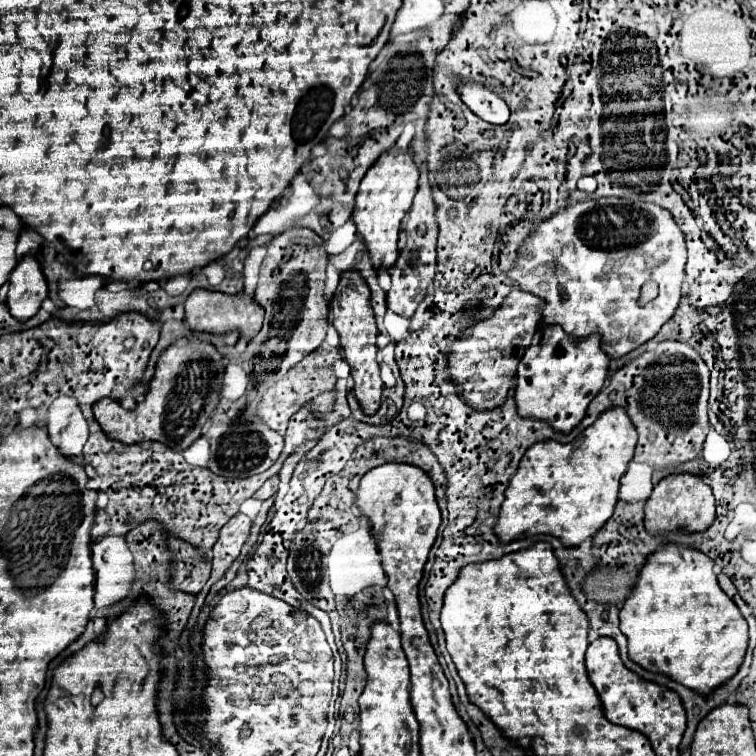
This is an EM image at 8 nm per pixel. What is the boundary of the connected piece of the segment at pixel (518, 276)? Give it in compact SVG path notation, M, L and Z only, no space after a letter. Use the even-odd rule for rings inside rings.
M610 196L560 208L548 220L536 224L518 248L518 258L514 268L508 272L508 278L512 278L520 290L530 292L544 302L540 312L542 324L558 324L574 340L584 340L598 334L602 350L616 360L654 338L674 316L682 298L680 288L684 280L684 264L684 236L668 210L648 202L632 202ZM648 280L658 282L660 294L652 302L640 304L640 288Z

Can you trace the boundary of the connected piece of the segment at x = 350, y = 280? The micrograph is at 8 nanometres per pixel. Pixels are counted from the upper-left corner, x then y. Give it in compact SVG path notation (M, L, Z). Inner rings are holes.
M348 272L342 276L338 290L332 298L332 324L338 330L340 336L340 348L342 356L348 362L354 378L354 396L360 402L360 408L364 414L376 414L382 402L382 380L380 380L380 368L376 364L376 322L372 318L372 308L368 308L368 286L356 272Z

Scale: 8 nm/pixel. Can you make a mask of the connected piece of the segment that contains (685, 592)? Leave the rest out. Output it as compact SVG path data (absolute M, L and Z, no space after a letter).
M676 544L662 546L640 570L638 582L620 610L620 630L628 638L628 658L650 672L666 674L702 696L736 676L748 648L748 624L736 604L718 586L712 568L714 562L694 548Z

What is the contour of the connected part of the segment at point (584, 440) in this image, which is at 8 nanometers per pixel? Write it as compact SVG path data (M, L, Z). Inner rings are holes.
M610 408L608 412L600 414L600 418L592 426L588 426L572 444L534 444L520 460L520 468L506 488L506 500L500 506L500 514L494 526L494 534L498 536L500 544L518 540L518 536L524 534L552 534L560 538L566 548L574 548L580 546L584 540L592 538L614 512L614 506L618 502L618 484L628 468L628 462L634 456L634 446L636 430L632 428L632 422L628 420L626 412L620 408Z

